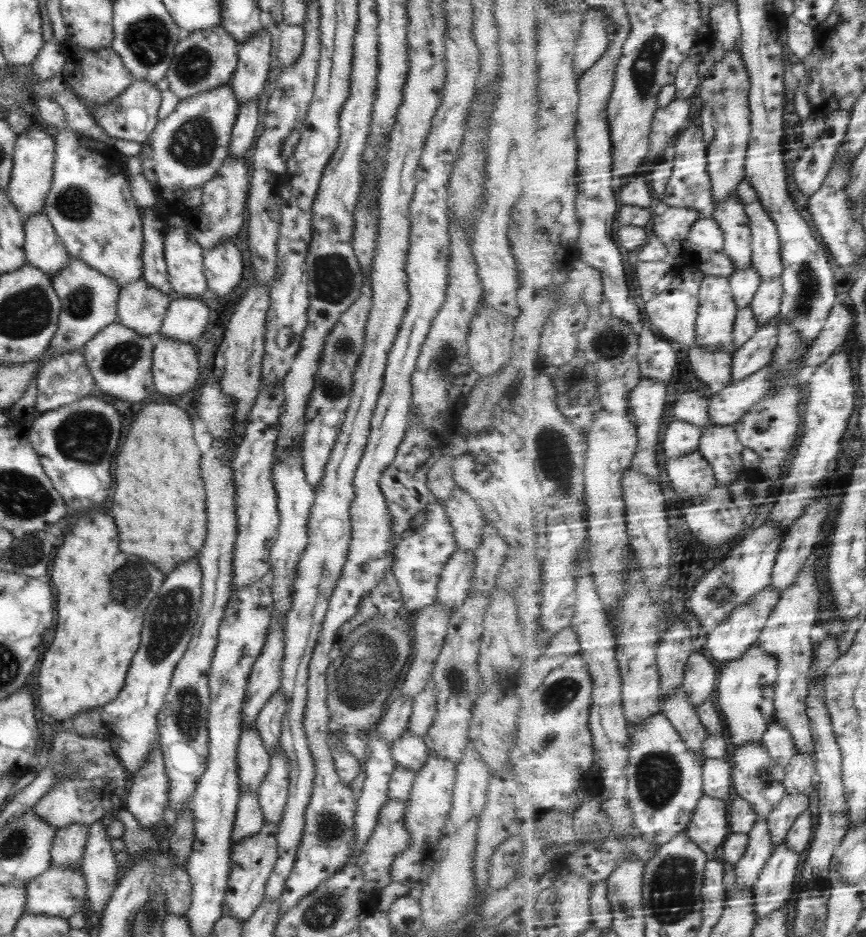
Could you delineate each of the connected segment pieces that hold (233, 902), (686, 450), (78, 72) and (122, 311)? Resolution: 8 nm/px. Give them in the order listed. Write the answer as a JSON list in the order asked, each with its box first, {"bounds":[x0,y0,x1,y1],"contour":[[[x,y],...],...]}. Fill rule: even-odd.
[{"bounds":[225,822,278,921],"contour":[[[265,822],[258,833],[244,837],[232,845],[229,884],[225,895],[225,904],[230,908],[228,916],[245,921],[263,904],[265,886],[278,861],[276,834],[278,834],[278,824]]]},{"bounds":[663,418,704,460],"contour":[[[677,418],[668,427],[663,442],[667,460],[695,454],[701,446],[703,434],[704,432],[698,426]]]},{"bounds":[60,37,133,107],"contour":[[[71,37],[60,46],[62,46],[60,52],[66,59],[64,69],[62,69],[64,82],[88,107],[90,105],[100,107],[100,105],[112,101],[132,83],[133,74],[128,71],[122,63],[122,58],[110,46],[99,50],[86,50],[79,47]]]},{"bounds":[117,277,170,338],"contour":[[[140,277],[120,287],[117,322],[140,335],[155,338],[170,303],[165,289],[156,289]]]}]

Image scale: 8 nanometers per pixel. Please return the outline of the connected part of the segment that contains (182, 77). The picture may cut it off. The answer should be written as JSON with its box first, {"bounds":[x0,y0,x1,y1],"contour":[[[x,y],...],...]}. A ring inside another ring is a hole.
{"bounds":[166,25,239,99],"contour":[[[222,25],[184,34],[176,44],[166,73],[169,89],[180,99],[185,99],[228,83],[238,64],[238,50],[239,44]]]}

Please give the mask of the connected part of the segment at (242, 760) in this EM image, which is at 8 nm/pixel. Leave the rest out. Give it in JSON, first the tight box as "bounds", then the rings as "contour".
{"bounds":[238,725,270,791],"contour":[[[256,725],[244,727],[238,743],[238,777],[241,791],[258,790],[270,768],[270,757]]]}

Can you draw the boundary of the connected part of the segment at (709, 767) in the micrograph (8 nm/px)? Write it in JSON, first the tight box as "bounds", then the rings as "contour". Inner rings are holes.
{"bounds":[705,758,733,800],"contour":[[[708,758],[705,767],[705,791],[712,798],[728,800],[732,796],[733,767],[727,760]]]}

